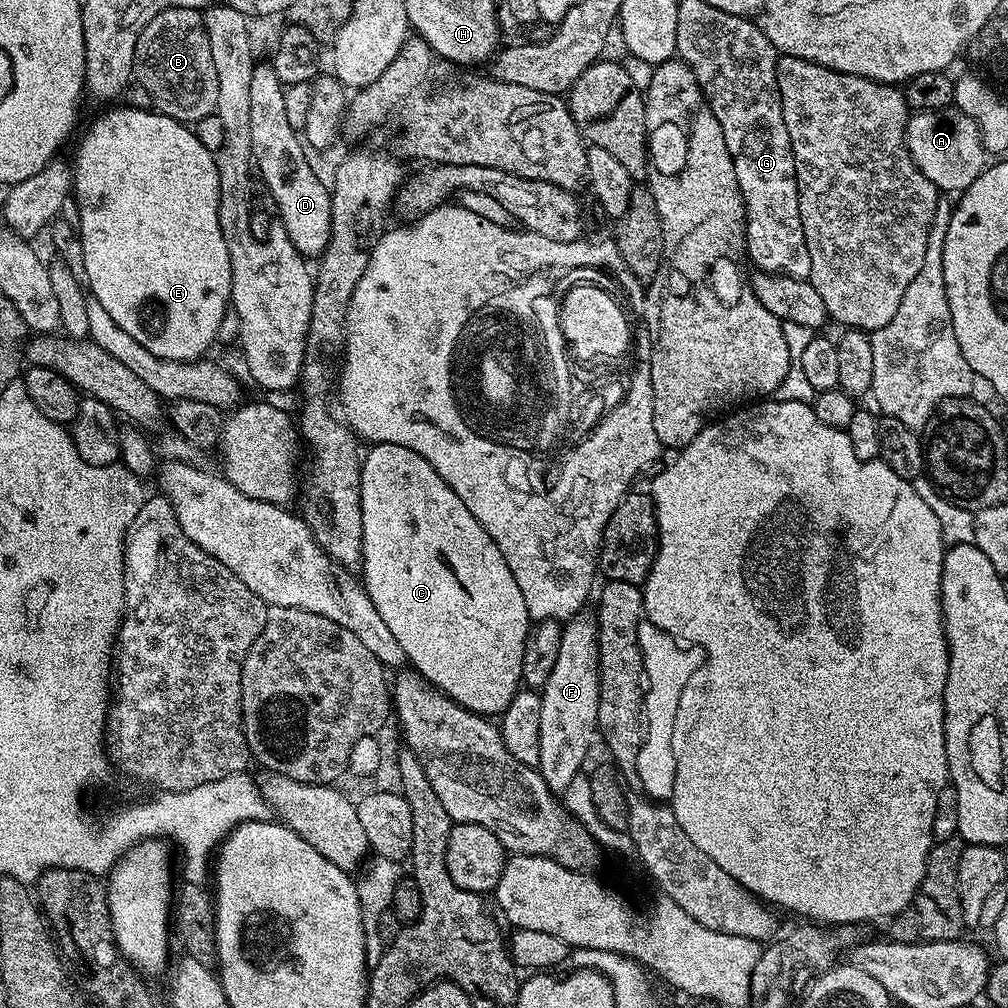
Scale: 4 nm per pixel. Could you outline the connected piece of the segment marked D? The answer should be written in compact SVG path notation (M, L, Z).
M271 63L253 65L250 78L250 142L253 161L257 173L261 174L266 188L276 204L279 223L290 235L290 240L305 258L318 258L329 244L330 226L332 225L332 197L329 187L320 182L306 154L306 148L297 132L287 121L285 85L274 73Z

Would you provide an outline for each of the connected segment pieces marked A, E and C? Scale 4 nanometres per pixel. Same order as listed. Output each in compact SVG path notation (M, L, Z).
M959 110L909 115L904 141L908 143L908 153L918 170L922 170L922 174L926 174L926 178L930 178L936 189L944 194L963 192L980 177L986 167L986 153L978 126Z
M112 108L104 112L84 132L80 145L76 148L76 161L71 161L72 192L78 206L79 222L77 224L82 242L82 258L84 259L83 279L91 299L102 302L102 310L139 342L146 346L150 354L167 360L187 360L195 362L205 355L211 344L217 343L216 335L222 326L222 318L230 310L232 299L232 270L230 268L230 250L226 246L226 238L222 236L222 226L218 220L218 166L215 155L196 137L195 131L187 124L164 116L161 112L148 108Z
M373 444L363 453L360 466L360 493L362 494L362 585L368 592L370 602L374 602L374 610L382 614L382 622L390 626L390 634L398 638L398 646L402 646L407 663L433 688L444 693L461 707L485 718L496 718L507 710L516 692L522 688L523 650L530 633L530 621L526 610L526 601L522 598L522 590L518 590L518 582L514 582L514 574L510 574L510 566L506 566L506 558L502 558L502 550L482 530L478 518L466 510L462 498L442 482L442 477L422 454L414 454L414 450L406 450L406 446L393 444Z

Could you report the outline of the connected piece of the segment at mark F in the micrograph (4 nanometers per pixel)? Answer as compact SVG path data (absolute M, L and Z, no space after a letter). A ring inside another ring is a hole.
M579 612L562 626L556 663L540 690L540 758L537 770L555 794L562 794L581 768L599 729L600 647L595 615Z

